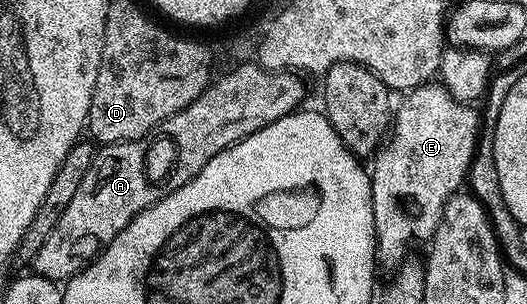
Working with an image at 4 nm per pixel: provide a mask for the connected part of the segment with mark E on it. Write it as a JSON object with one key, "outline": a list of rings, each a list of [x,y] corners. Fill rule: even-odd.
{"outline":[[[441,83],[419,85],[418,88],[409,90],[403,97],[406,98],[403,99],[402,106],[399,109],[397,106],[396,112],[393,114],[392,128],[388,134],[388,140],[373,158],[372,164],[374,164],[374,169],[372,165],[372,168],[369,170],[370,186],[372,187],[372,215],[374,216],[374,252],[377,264],[381,268],[383,265],[387,271],[399,269],[402,266],[402,262],[411,256],[410,245],[416,244],[417,241],[422,241],[422,243],[429,242],[430,238],[433,237],[436,227],[442,218],[444,203],[453,193],[459,192],[467,180],[470,171],[470,161],[474,157],[475,149],[478,148],[478,135],[480,132],[479,110],[473,104],[457,101]]]}

